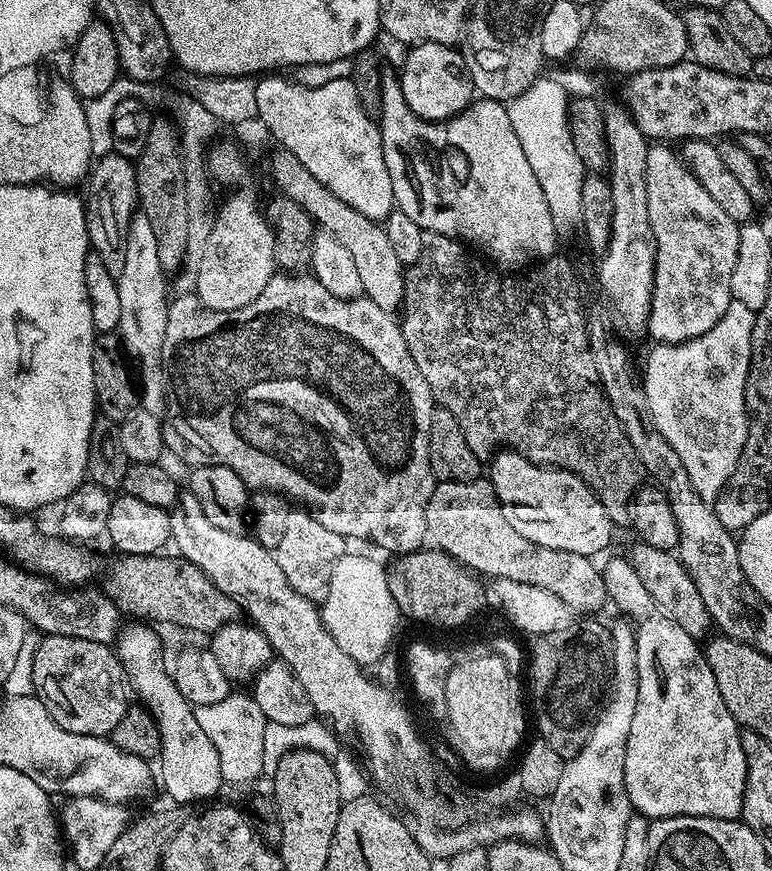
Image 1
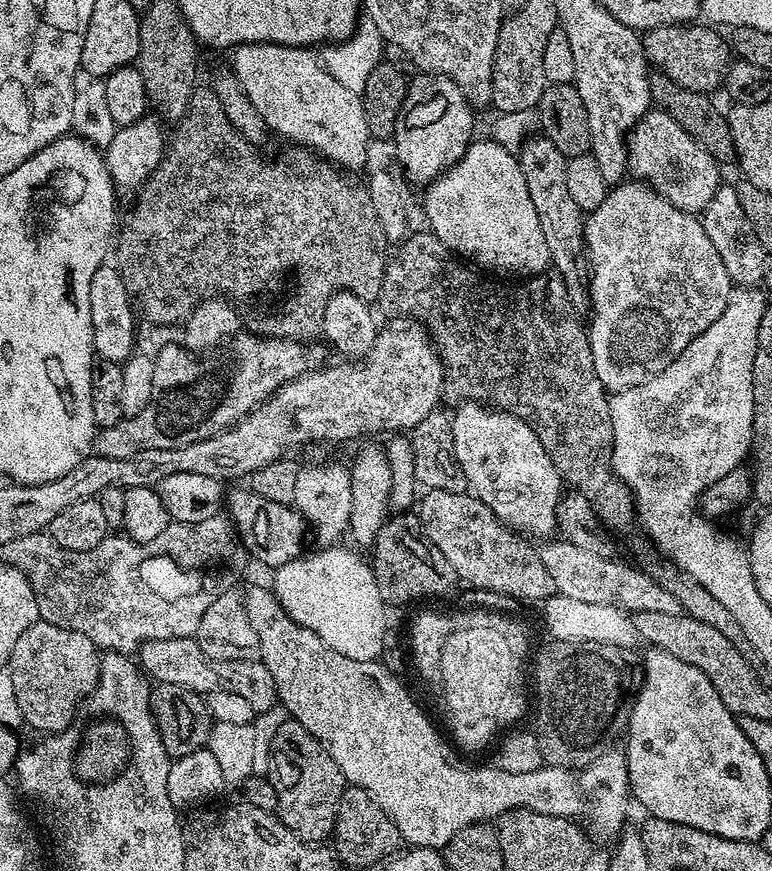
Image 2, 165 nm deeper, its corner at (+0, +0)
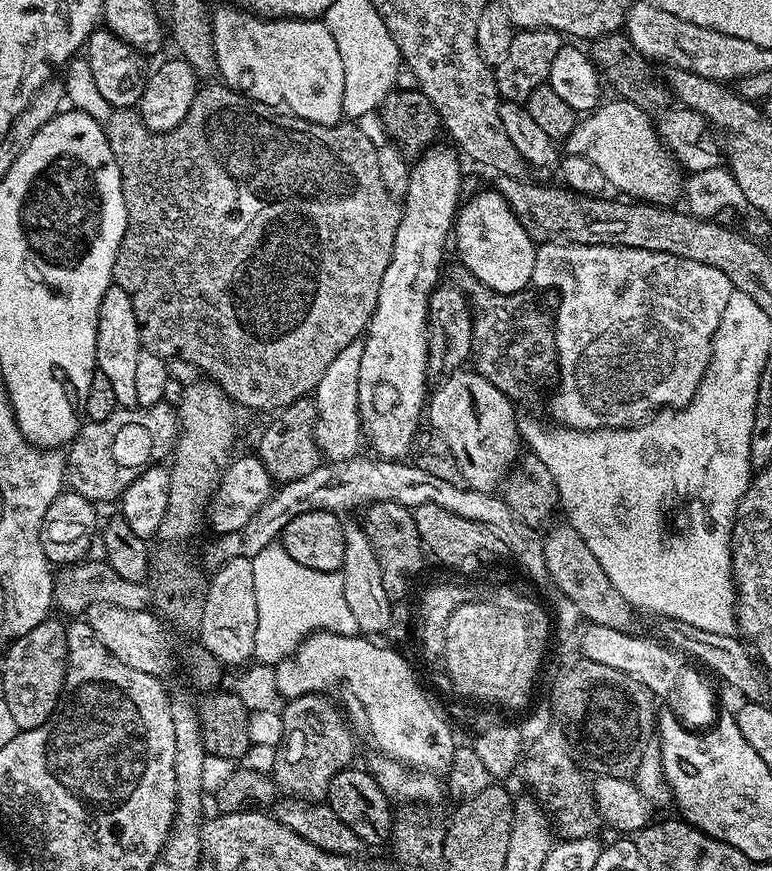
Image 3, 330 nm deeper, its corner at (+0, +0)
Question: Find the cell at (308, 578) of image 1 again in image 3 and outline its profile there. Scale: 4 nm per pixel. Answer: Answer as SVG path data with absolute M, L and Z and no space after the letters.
M363 339L350 342L346 350L326 366L326 374L322 374L322 382L318 382L314 399L316 401L316 445L328 458L344 458L356 454L362 448L362 429L360 411L358 410L358 370L364 349Z

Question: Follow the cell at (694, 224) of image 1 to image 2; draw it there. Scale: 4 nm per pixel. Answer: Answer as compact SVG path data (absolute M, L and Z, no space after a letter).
M625 179L609 191L598 210L587 213L584 242L590 265L590 300L592 296L592 325L589 323L586 331L592 347L594 366L598 370L605 370L611 364L632 364L632 372L636 378L657 376L662 370L666 370L666 366L670 366L670 362L674 362L674 358L678 358L678 354L682 354L682 350L686 350L686 346L690 346L690 342L694 342L694 338L698 338L698 334L702 334L710 326L714 326L718 318L722 318L734 285L730 274L726 274L726 266L722 266L722 258L718 258L718 250L714 250L714 242L710 242L710 234L706 234L703 223L693 213L678 210L678 206L671 204L663 194L643 180Z

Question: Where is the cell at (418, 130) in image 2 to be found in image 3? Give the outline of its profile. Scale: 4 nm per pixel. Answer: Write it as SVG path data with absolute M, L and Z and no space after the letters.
M437 142L420 153L412 164L410 190L402 197L398 234L394 234L394 250L386 274L382 274L382 290L378 290L378 306L368 321L363 337L364 349L358 370L358 410L363 439L373 448L381 461L399 461L409 455L418 431L416 423L422 420L426 408L424 383L430 380L428 371L428 303L430 294L441 283L440 263L444 247L449 247L454 232L456 213L462 203L460 196L460 160L455 147Z

